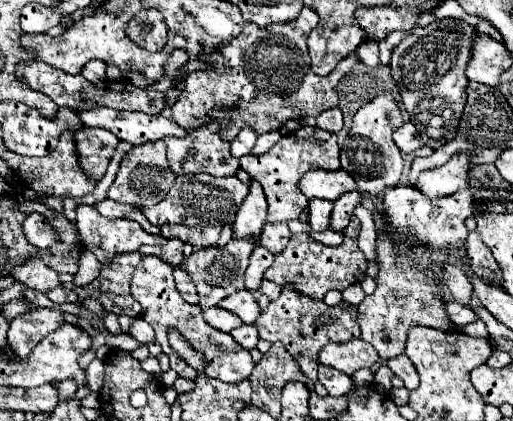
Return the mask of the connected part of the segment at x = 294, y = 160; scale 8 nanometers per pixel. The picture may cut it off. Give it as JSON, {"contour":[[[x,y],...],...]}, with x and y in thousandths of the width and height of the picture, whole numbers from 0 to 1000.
{"contour":[[[589,299],[565,318],[558,318],[542,342],[534,342],[519,366],[495,371],[480,366],[468,375],[472,404],[480,404],[495,428],[503,428],[515,447],[519,475],[526,485],[522,523],[526,527],[561,527],[585,513],[589,494],[600,489],[600,473],[585,463],[581,428],[593,409],[604,399],[632,399],[632,404],[659,404],[663,375],[659,375],[659,337],[651,314],[635,314],[616,299]]]}

